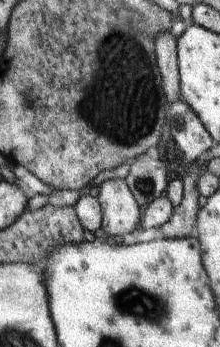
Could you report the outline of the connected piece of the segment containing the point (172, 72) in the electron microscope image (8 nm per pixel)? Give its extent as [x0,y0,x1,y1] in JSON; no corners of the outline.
[155,32,181,117]

